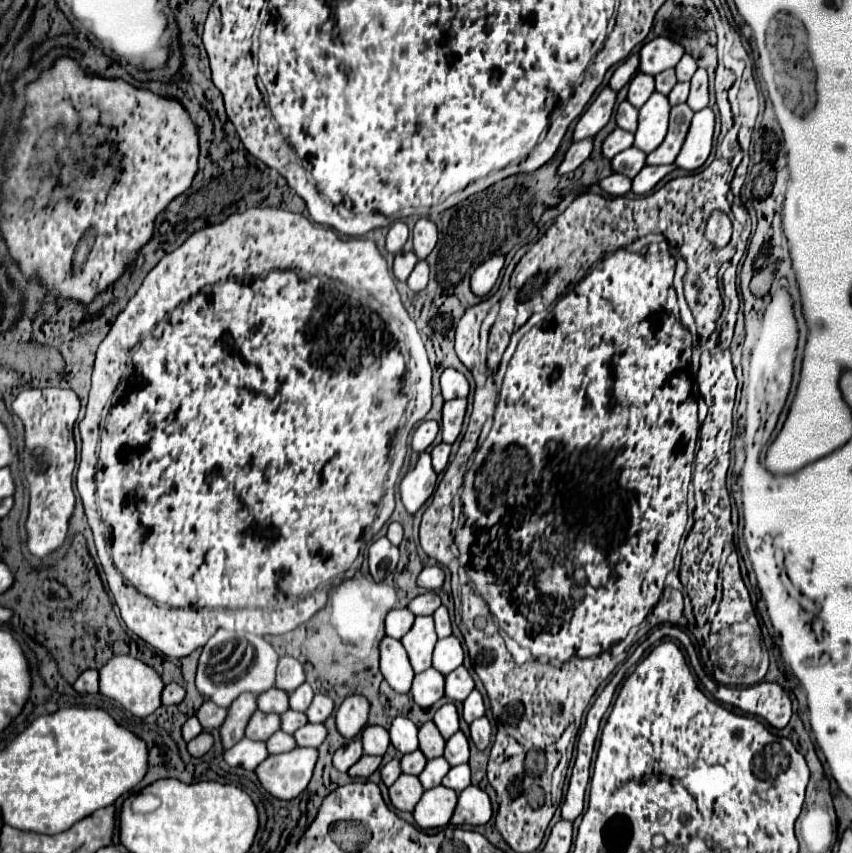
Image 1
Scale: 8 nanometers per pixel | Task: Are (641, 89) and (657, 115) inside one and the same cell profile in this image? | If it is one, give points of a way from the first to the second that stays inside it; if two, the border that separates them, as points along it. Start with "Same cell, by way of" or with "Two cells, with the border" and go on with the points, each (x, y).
Two cells, with the border (638, 110), (647, 102), (647, 99), (649, 99), (649, 97), (651, 97), (651, 95), (656, 90)

